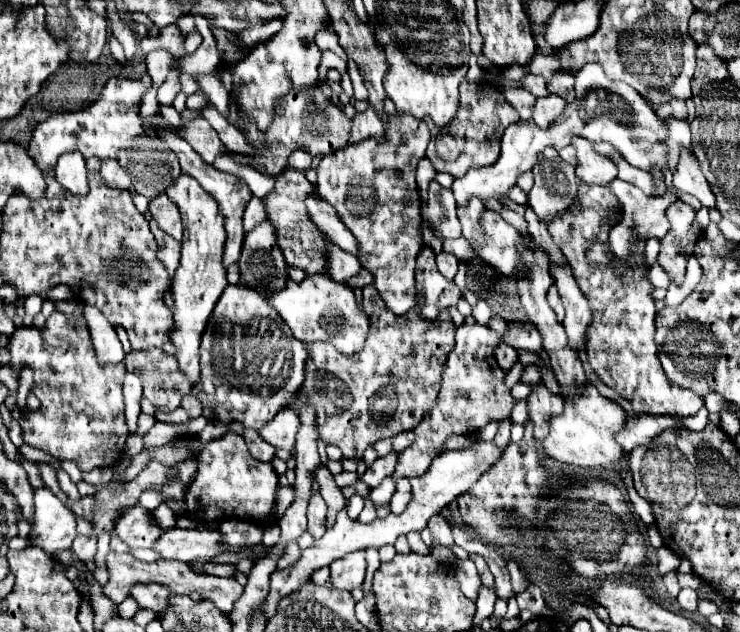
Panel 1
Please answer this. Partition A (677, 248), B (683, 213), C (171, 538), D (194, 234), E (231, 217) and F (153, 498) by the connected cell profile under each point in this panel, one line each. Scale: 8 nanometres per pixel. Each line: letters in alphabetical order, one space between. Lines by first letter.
A B
C
D
E
F

